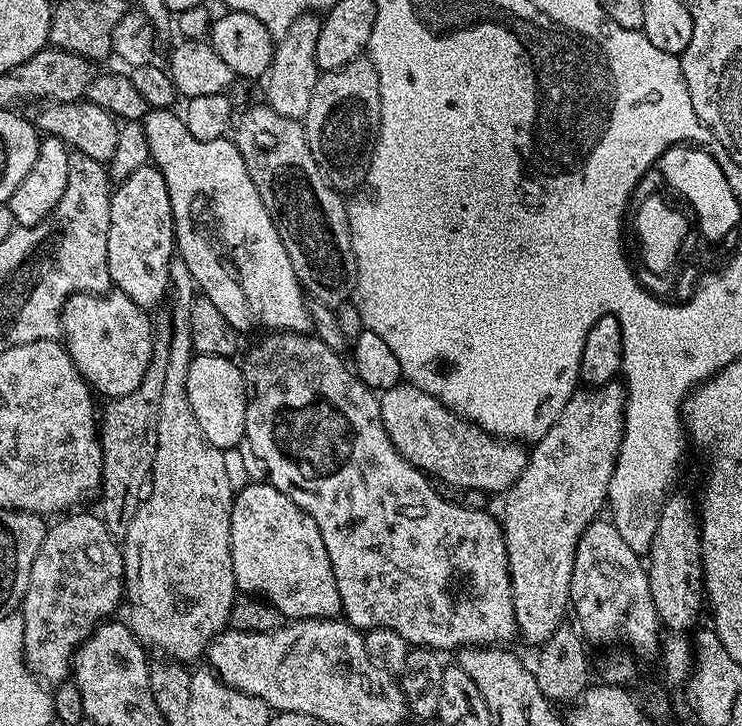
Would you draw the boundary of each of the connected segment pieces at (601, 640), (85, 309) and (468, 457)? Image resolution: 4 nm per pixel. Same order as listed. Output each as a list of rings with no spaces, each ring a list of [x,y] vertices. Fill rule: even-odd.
[[[604,519],[593,520],[578,538],[578,550],[574,554],[574,570],[570,574],[568,595],[571,611],[573,613],[576,611],[575,623],[589,645],[608,644],[613,640],[616,643],[613,645],[623,646],[637,657],[652,655],[655,657],[662,648],[662,625],[654,610],[654,602],[650,598],[648,569],[641,553],[635,552],[626,542],[626,538],[618,534],[615,523],[611,519]]]
[[[109,290],[103,294],[78,292],[64,303],[64,311],[60,314],[62,340],[74,366],[83,374],[84,381],[89,388],[95,390],[99,395],[101,392],[104,398],[125,396],[132,390],[138,390],[152,361],[154,347],[152,320],[148,316],[151,315],[134,302],[130,302],[130,298],[126,298],[126,294],[115,290]]]
[[[401,382],[390,386],[390,390],[379,393],[382,422],[385,424],[386,434],[390,442],[397,448],[398,454],[406,458],[419,472],[433,481],[441,480],[449,483],[451,487],[458,489],[480,490],[487,494],[503,494],[522,474],[524,467],[528,465],[529,449],[523,443],[513,442],[507,438],[501,439],[492,436],[478,425],[466,420],[456,412],[451,412],[445,404],[434,394],[426,394],[418,386],[407,382]]]

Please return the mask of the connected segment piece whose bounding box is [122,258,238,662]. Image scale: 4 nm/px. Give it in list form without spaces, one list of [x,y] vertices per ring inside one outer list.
[[[174,258],[170,262],[168,287],[170,289],[170,304],[172,300],[172,332],[170,331],[168,336],[168,365],[166,366],[166,383],[162,386],[162,406],[158,406],[158,446],[154,454],[150,491],[141,500],[138,506],[138,514],[134,514],[134,522],[130,522],[130,530],[122,537],[124,591],[126,593],[126,608],[128,604],[128,617],[126,617],[126,620],[134,635],[139,638],[140,643],[149,649],[157,648],[160,651],[157,653],[163,654],[165,657],[181,662],[189,662],[188,660],[196,660],[199,656],[201,659],[207,653],[212,641],[229,627],[230,610],[238,595],[234,562],[232,561],[232,547],[230,546],[230,514],[232,513],[234,491],[230,486],[229,476],[226,475],[222,449],[206,442],[206,434],[202,434],[202,426],[198,426],[198,418],[194,418],[194,409],[190,407],[190,398],[186,398],[186,370],[190,366],[194,355],[192,339],[190,338],[190,306],[198,295],[198,289],[196,280],[190,274],[184,260]]]

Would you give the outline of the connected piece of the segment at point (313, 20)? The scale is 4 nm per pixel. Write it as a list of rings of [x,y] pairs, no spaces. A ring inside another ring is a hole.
[[[316,14],[299,16],[294,26],[290,26],[290,30],[286,30],[286,34],[276,40],[276,52],[272,56],[272,65],[268,67],[266,77],[266,103],[275,112],[291,120],[300,120],[306,110],[310,110],[310,94],[314,94],[314,86],[321,73],[316,61],[321,21],[321,17]]]

